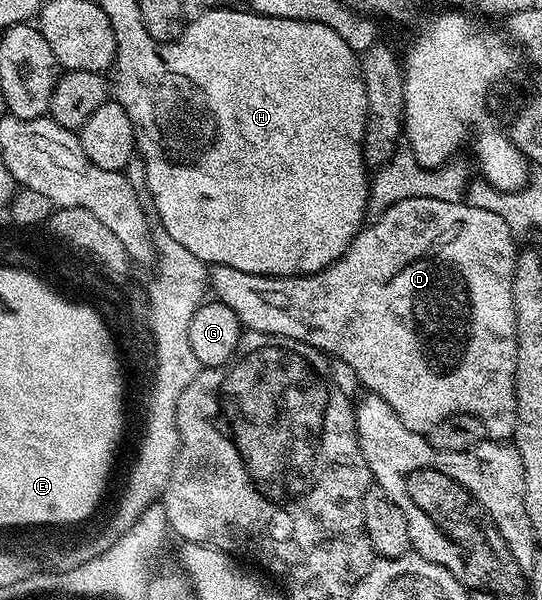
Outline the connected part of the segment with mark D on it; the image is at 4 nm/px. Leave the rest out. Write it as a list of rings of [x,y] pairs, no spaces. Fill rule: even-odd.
[[[410,198],[393,204],[377,222],[364,225],[349,244],[347,251],[333,264],[315,274],[294,274],[288,278],[272,274],[254,274],[241,272],[241,268],[212,265],[209,270],[209,290],[218,301],[224,302],[233,312],[237,312],[237,320],[247,330],[265,332],[273,336],[285,336],[322,352],[331,358],[345,360],[357,372],[364,391],[376,394],[413,432],[426,435],[433,424],[441,424],[454,414],[471,414],[483,424],[486,437],[491,440],[507,440],[512,437],[517,422],[517,400],[515,399],[515,365],[517,364],[517,324],[514,322],[513,276],[517,255],[515,248],[516,235],[509,224],[482,208],[473,208],[460,200],[446,202],[432,198]]]

